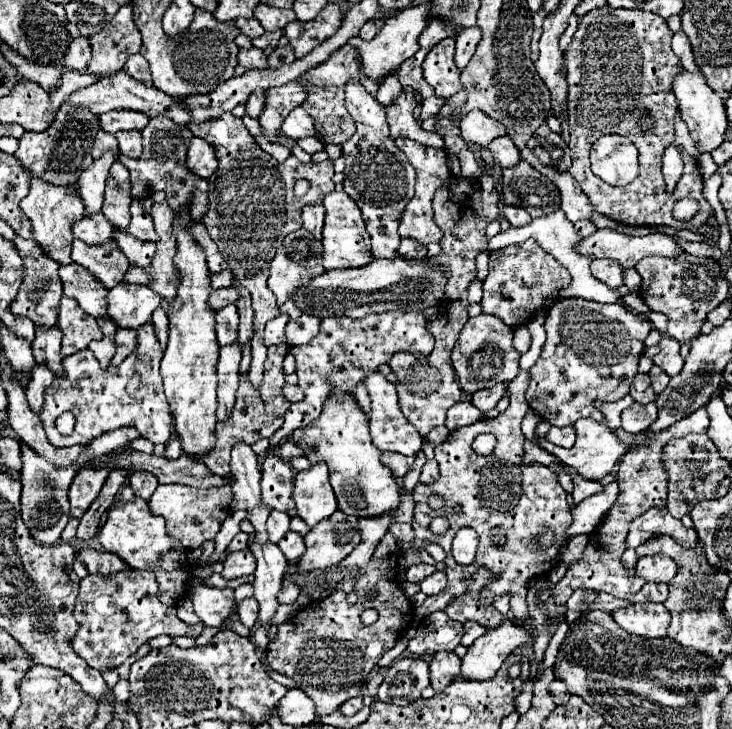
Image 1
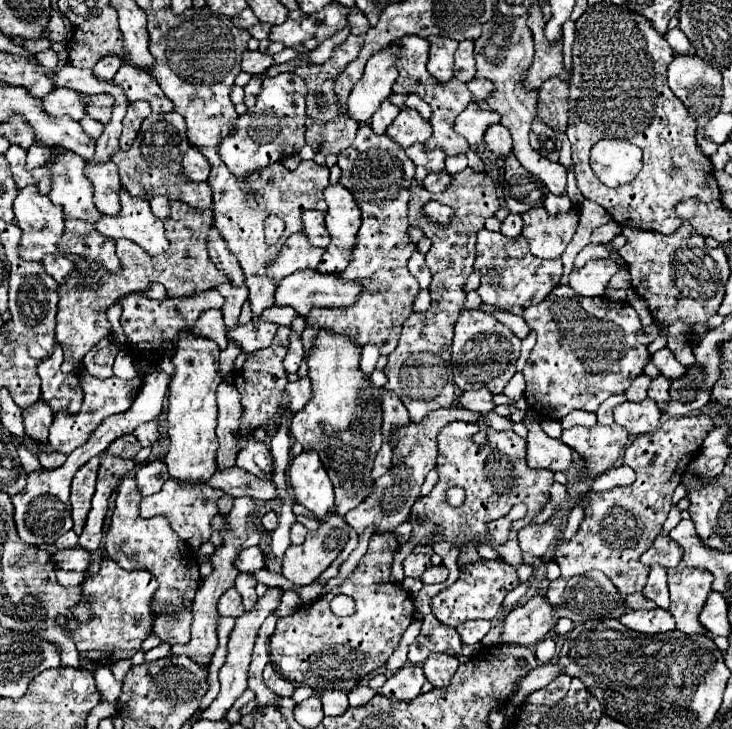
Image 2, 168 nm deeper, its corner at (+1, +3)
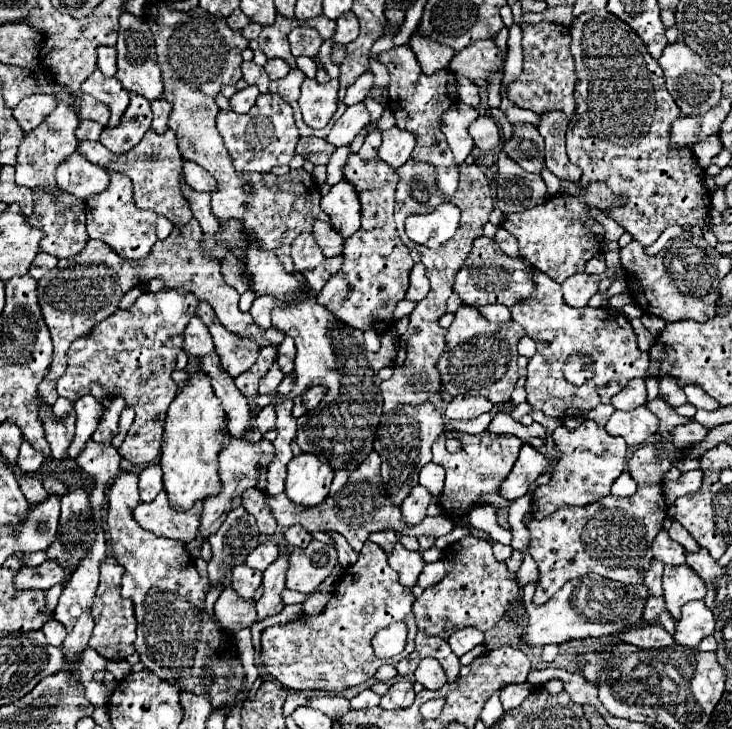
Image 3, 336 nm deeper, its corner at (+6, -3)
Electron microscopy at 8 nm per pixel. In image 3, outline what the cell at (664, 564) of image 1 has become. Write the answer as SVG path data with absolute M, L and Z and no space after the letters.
M661 531L653 545L651 545L651 551L653 551L653 559L655 561L661 561L665 565L683 565L685 563L685 549L683 545L679 545L677 541L673 541L667 531Z

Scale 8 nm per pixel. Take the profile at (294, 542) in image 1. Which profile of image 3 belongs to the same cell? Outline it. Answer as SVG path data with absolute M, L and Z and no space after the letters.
M293 525L293 527L289 527L289 529L285 531L285 541L287 541L289 545L293 545L293 547L307 547L311 539L313 539L311 533L305 531L301 525Z

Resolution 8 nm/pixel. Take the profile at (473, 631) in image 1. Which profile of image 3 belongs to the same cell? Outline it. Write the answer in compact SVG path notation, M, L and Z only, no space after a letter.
M461 629L461 631L453 633L453 637L449 637L447 643L451 645L453 653L457 657L461 657L463 653L467 653L473 647L477 647L477 645L483 643L483 633L479 629Z

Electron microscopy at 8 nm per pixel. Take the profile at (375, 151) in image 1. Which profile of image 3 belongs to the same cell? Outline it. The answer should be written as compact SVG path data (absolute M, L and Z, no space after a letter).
M359 153L349 155L343 173L345 181L349 181L359 195L361 229L345 241L343 267L325 283L325 287L317 295L317 303L325 305L341 323L351 325L353 329L375 331L377 335L383 335L395 325L393 311L407 293L409 273L413 267L409 247L403 245L403 241L399 239L393 221L395 189L399 175L391 165L385 165L381 159L361 161Z

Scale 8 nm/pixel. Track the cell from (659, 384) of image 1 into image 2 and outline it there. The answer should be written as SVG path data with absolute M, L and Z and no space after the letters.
M660 375L658 379L654 379L654 381L652 381L652 385L650 385L650 389L648 389L648 397L656 401L656 405L660 407L660 411L662 411L662 413L664 413L666 403L670 401L668 389L670 389L670 379L668 379L668 377L664 377L664 375Z

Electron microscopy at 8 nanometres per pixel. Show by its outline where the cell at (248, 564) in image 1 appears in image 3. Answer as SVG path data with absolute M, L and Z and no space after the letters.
M267 541L267 543L261 543L257 549L253 549L247 557L247 565L257 569L257 571L265 571L275 559L279 557L279 551L277 551L277 545L273 541Z

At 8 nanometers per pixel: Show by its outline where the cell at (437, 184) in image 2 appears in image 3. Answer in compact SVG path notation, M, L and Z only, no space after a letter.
M409 45L393 47L389 51L379 53L377 61L381 61L391 75L389 109L397 119L397 127L415 133L417 145L411 153L411 159L433 165L437 173L437 191L445 197L451 197L457 191L459 171L453 161L453 153L445 141L445 135L441 133L441 115L449 107L453 107L457 101L455 73L451 69L445 69L445 71L437 71L435 75L425 75L415 59L415 53L409 49Z

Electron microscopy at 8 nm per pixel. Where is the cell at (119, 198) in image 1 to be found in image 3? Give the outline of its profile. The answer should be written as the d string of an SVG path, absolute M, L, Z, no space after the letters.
M73 153L65 163L61 163L55 177L57 177L57 185L61 189L75 195L83 203L91 195L103 193L109 187L109 173L105 169L89 163L79 153Z

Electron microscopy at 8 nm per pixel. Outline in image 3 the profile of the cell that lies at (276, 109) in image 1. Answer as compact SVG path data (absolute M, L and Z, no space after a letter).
M263 93L249 113L239 115L235 111L221 111L217 117L217 129L225 141L227 153L237 173L269 173L275 165L289 165L295 157L299 141L297 125L293 121L293 109L275 93Z

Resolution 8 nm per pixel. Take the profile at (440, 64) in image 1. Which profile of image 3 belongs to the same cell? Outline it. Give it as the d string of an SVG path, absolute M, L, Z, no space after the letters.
M413 33L409 39L409 47L413 49L421 69L425 75L433 75L439 69L447 69L449 61L453 59L455 51L447 45L441 45L437 41L431 41L427 37L421 37L419 33Z

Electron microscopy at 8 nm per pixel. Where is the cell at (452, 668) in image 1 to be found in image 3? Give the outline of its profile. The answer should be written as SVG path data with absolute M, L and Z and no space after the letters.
M423 659L417 667L417 671L413 673L415 681L419 681L425 689L441 689L447 683L445 671L443 667L435 661L435 659Z

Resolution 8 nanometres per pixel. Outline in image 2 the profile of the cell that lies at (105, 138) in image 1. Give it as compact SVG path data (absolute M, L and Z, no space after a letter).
M84 117L84 119L80 121L80 125L82 125L82 129L84 129L92 139L98 139L98 137L102 135L102 129L104 129L102 123L98 123L96 119L90 119L90 117Z

